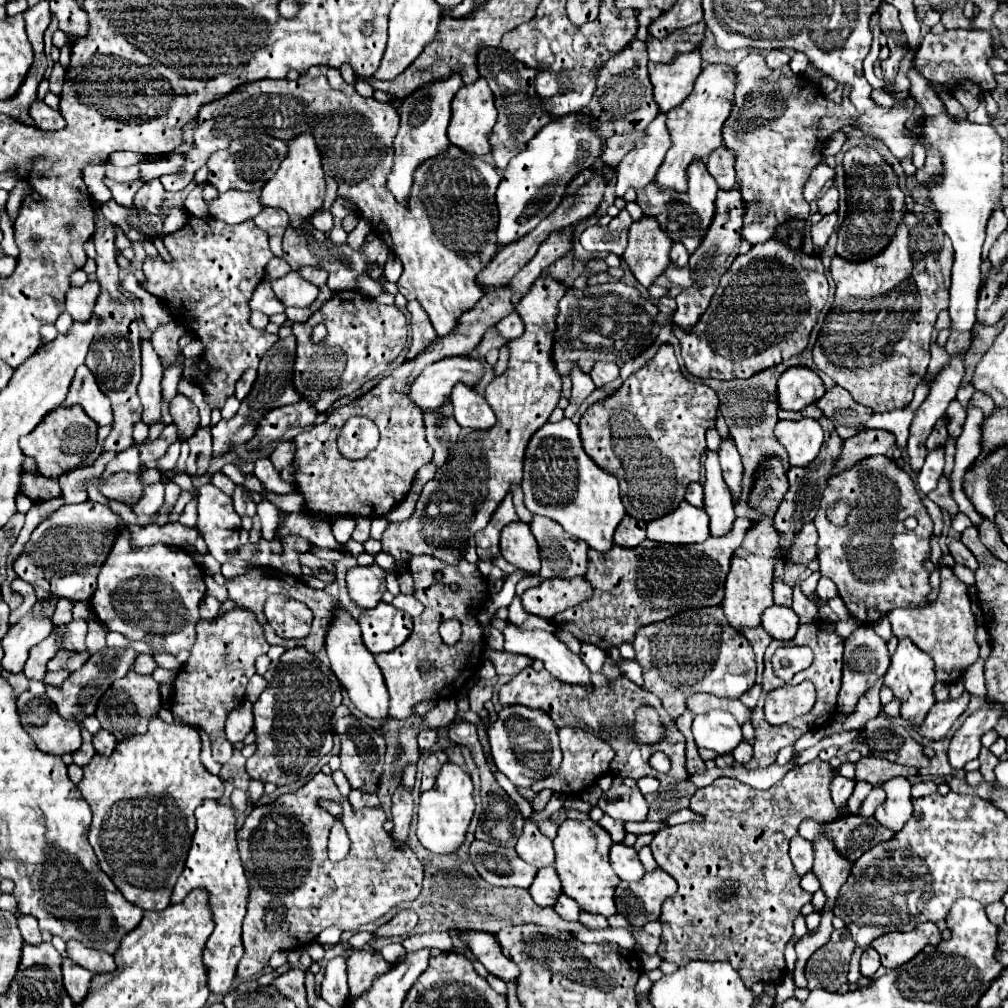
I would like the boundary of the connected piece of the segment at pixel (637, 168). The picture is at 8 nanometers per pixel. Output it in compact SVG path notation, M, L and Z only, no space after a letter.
M660 114L646 130L646 136L636 142L636 148L624 156L618 164L616 196L624 196L628 188L640 190L654 182L654 176L664 162L670 146L670 134L666 128L666 116Z

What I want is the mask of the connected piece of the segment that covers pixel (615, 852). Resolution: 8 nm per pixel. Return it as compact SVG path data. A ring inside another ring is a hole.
M622 842L620 844L612 844L610 864L612 864L612 868L614 868L614 872L616 872L616 876L620 880L636 882L636 880L640 880L646 874L642 862L638 860L636 850L630 848L630 846L624 846Z

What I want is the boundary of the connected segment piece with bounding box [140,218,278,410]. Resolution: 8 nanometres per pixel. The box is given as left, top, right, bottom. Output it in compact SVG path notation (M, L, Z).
M190 218L188 224L164 238L164 248L170 254L170 262L162 256L150 258L146 256L142 270L144 282L140 286L154 294L160 302L168 308L178 308L182 312L182 324L194 332L198 340L204 344L204 352L198 358L198 378L196 384L202 388L204 400L208 406L220 408L224 406L226 398L234 396L234 386L242 378L248 368L258 368L260 358L278 342L278 334L268 334L266 330L256 330L250 326L250 298L256 286L264 280L264 266L274 258L268 246L268 234L262 232L252 220L230 226L226 222L214 218Z

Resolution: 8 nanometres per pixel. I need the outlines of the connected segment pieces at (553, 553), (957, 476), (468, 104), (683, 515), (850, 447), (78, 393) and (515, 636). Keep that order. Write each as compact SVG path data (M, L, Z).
M534 516L534 520L530 522L530 530L540 546L540 578L576 578L586 574L586 542L580 542L578 538L566 534L562 526L556 526L556 522L552 522L550 518Z
M968 404L968 418L964 422L964 430L962 430L960 438L956 440L956 466L952 472L952 498L956 500L960 512L966 514L976 528L982 524L982 516L976 512L972 502L966 498L966 494L962 490L962 480L964 480L966 468L980 454L980 438L982 438L980 424L982 422L984 422L984 412L978 406Z
M484 78L476 80L472 86L462 86L454 100L452 100L452 118L448 126L448 140L450 144L458 146L462 152L472 156L484 156L490 154L490 136L492 128L496 124L496 106L494 106L494 94Z
M686 500L676 512L648 522L648 540L662 544L698 544L708 536L708 514Z
M886 430L860 432L860 434L856 434L856 436L852 436L844 442L842 454L832 468L832 476L840 474L842 470L850 470L852 466L856 466L858 462L862 462L868 456L884 454L886 450L890 450L894 446L896 446L894 444L894 434L890 434Z
M86 364L84 366L78 366L64 406L70 406L70 408L72 406L82 406L84 412L98 426L112 424L112 410L108 406L108 398L104 398L102 390L96 386L96 378L88 370Z
M508 622L508 626L502 630L504 634L504 648L508 648L508 652L514 652L514 654L524 654L532 660L542 660L544 662L544 668L554 674L558 680L562 682L568 682L568 684L590 684L590 670L586 668L586 664L582 662L582 658L574 652L568 650L568 646L552 632L546 632L546 630L524 630L524 628L518 628L514 624Z

